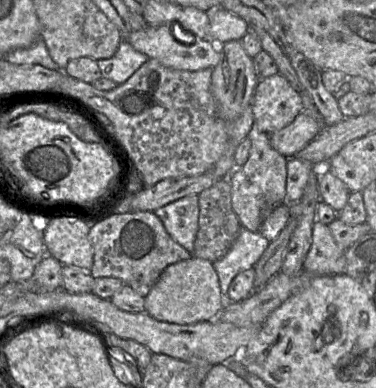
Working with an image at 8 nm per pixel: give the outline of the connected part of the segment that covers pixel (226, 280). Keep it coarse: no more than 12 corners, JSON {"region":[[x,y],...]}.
{"region":[[242,227],[213,262],[225,299],[235,276],[253,268],[269,243]]}

